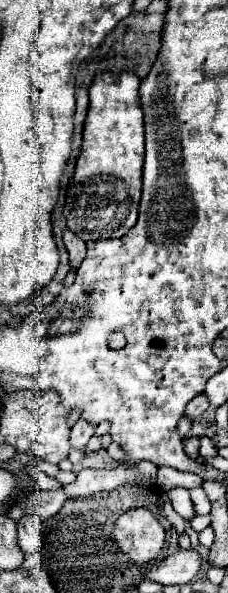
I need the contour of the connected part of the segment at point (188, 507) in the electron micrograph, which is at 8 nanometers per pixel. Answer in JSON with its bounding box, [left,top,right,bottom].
[169,488,195,520]

